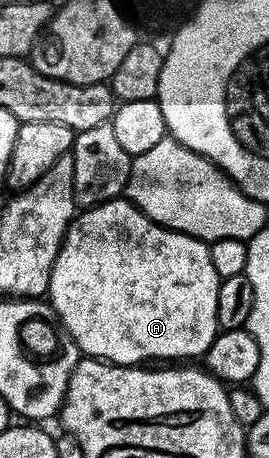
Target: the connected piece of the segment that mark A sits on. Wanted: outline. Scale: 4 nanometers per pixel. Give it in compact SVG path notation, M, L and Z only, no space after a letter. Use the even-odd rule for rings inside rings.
M125 197L113 198L99 206L83 209L75 217L66 230L60 252L54 261L48 301L58 313L62 327L74 338L79 351L87 358L97 358L116 366L136 366L146 364L149 358L174 358L170 360L198 360L205 355L206 350L214 343L220 333L218 317L216 316L216 300L218 299L218 283L220 279L212 264L210 247L200 238L194 238L179 230L169 230L158 222L153 222L143 210L139 210L133 202Z

